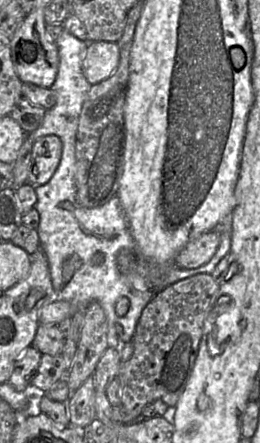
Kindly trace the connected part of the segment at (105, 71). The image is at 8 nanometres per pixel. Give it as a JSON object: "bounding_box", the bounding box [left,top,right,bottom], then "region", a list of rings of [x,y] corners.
{"bounding_box":[82,42,119,84],"region":[[[88,42],[82,60],[85,78],[91,84],[97,84],[109,78],[117,69],[119,48],[116,42]]]}

